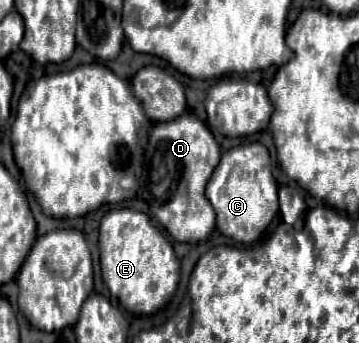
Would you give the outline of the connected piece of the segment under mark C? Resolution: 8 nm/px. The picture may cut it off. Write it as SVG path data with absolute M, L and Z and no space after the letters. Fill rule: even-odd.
M262 143L240 145L226 151L206 187L206 197L216 211L216 227L238 243L254 243L278 213L278 185L270 171L270 155Z

